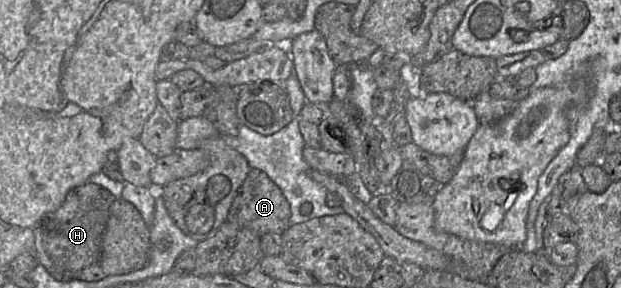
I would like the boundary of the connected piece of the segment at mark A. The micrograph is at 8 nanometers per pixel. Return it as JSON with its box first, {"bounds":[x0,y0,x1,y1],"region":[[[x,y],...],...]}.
{"bounds":[228,169,290,235],"region":[[[250,169],[239,187],[228,213],[228,221],[249,229],[258,235],[282,234],[289,227],[290,205],[280,188],[262,171]]]}

